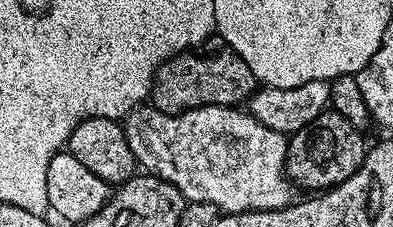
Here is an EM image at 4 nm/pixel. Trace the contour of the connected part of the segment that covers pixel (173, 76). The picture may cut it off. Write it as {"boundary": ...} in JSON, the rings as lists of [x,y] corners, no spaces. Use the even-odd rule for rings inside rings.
{"boundary":[[[211,35],[207,41],[170,57],[156,71],[149,100],[155,109],[165,113],[183,113],[196,107],[209,105],[241,106],[249,102],[256,92],[252,67],[232,51],[227,41]],[[242,101],[242,102],[241,102]]]}

